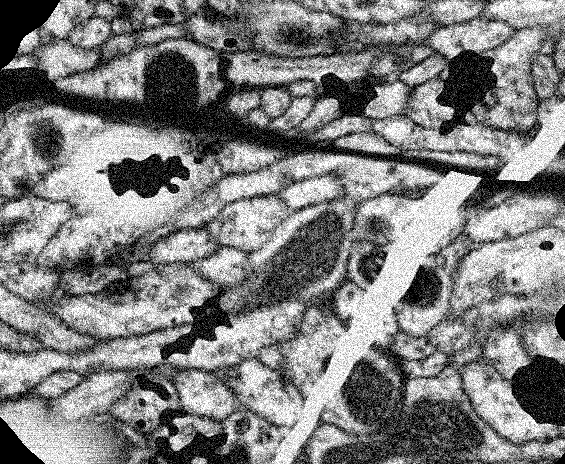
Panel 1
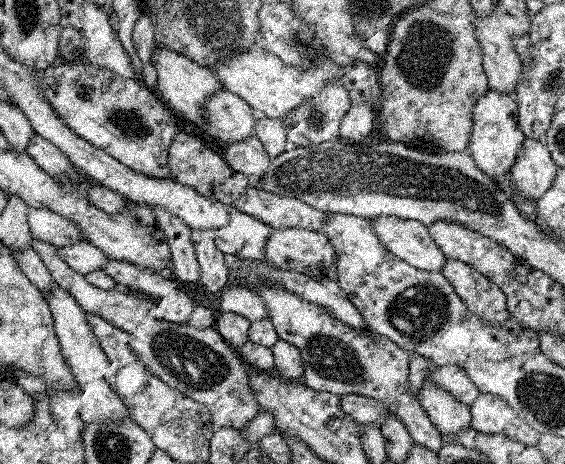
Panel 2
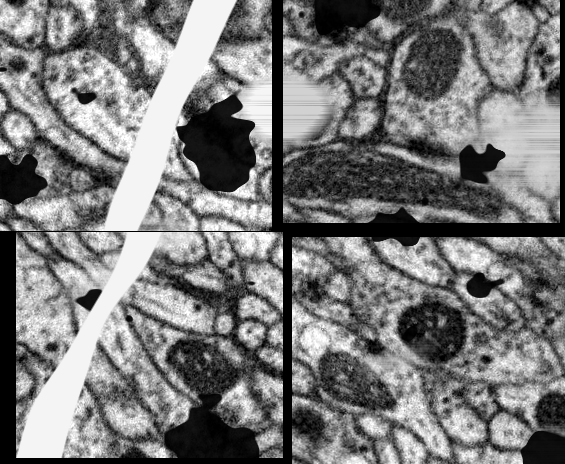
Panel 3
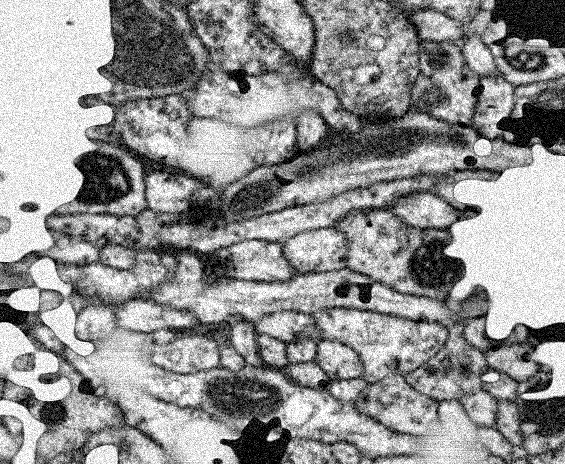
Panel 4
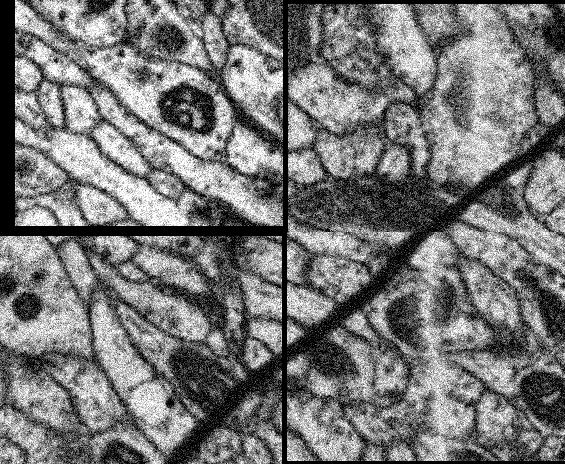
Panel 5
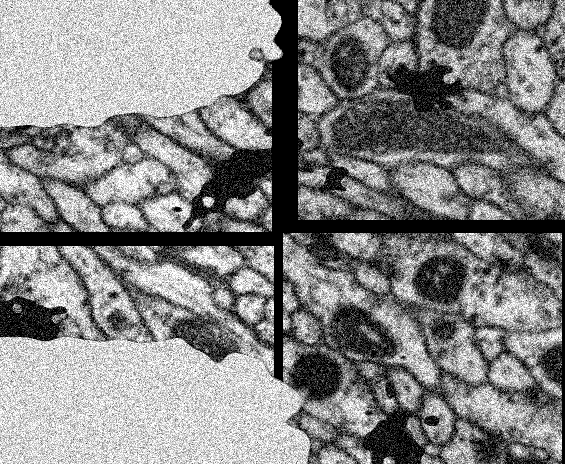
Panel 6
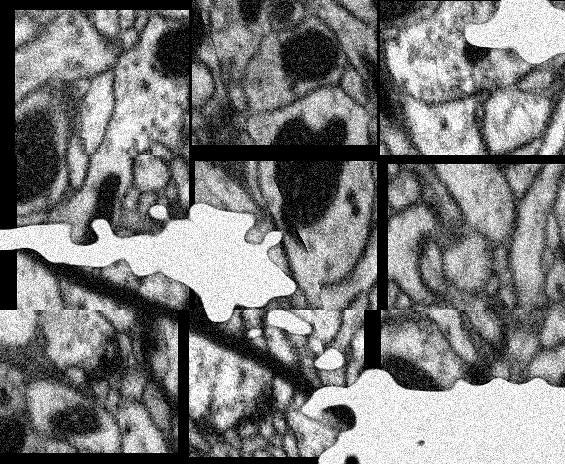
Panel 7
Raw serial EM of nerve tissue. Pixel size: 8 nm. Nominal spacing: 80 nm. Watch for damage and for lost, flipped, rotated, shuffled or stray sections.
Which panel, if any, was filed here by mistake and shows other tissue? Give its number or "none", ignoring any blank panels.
7

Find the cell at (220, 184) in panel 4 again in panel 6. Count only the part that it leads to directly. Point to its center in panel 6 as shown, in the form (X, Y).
(304, 88)

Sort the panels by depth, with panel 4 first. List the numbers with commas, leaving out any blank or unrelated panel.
4, 5, 2, 3, 6, 1

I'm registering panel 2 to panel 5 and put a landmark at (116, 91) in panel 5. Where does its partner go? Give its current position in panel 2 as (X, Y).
(53, 111)

